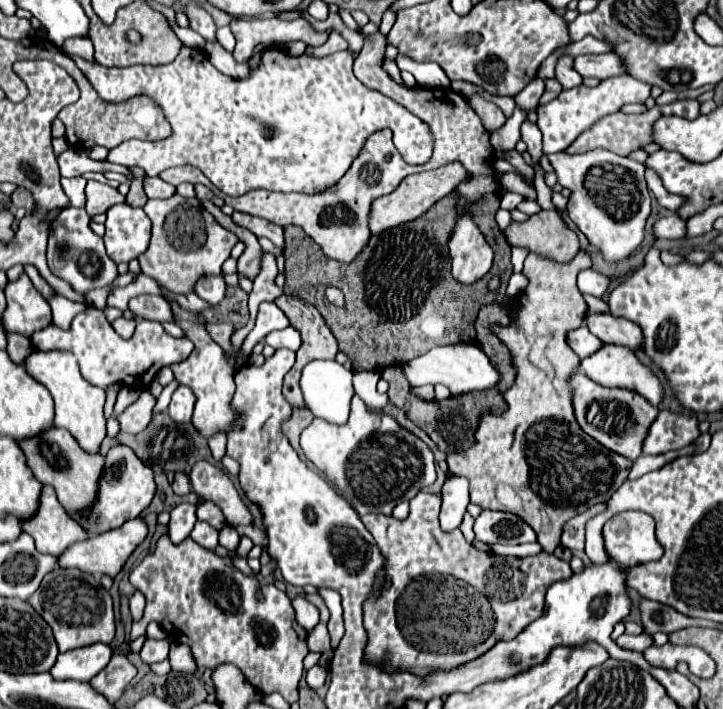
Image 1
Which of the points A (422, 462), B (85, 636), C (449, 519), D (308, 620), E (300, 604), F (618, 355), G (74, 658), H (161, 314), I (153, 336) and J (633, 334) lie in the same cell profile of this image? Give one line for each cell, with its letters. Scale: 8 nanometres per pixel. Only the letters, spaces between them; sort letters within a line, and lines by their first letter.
A
B
C
D E
F
G
H
I
J

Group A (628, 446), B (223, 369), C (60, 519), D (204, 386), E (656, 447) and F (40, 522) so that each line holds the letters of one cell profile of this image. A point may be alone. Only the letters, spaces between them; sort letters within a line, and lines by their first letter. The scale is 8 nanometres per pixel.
A
B D
C F
E

